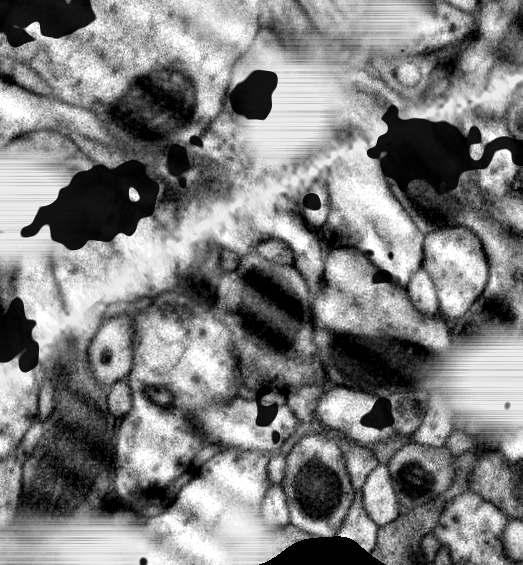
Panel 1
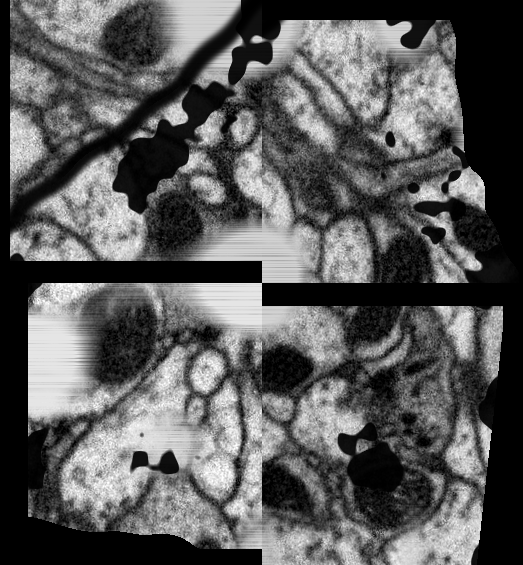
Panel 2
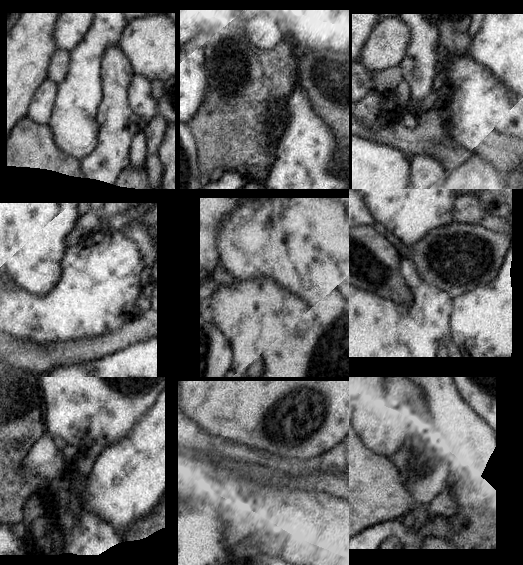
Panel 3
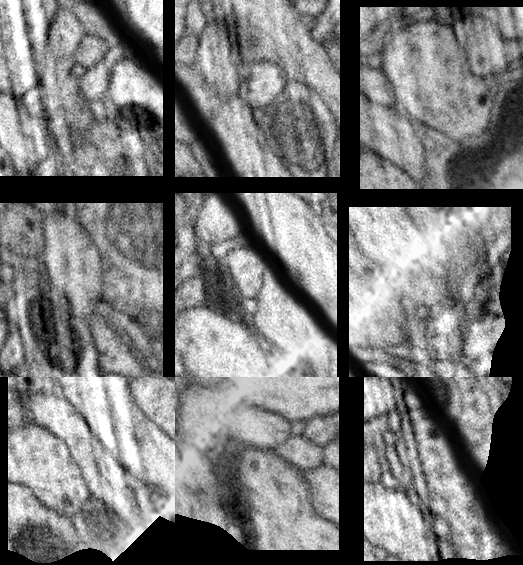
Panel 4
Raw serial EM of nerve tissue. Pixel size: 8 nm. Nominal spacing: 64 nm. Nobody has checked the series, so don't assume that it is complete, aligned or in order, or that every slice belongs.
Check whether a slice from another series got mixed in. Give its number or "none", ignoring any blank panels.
4

